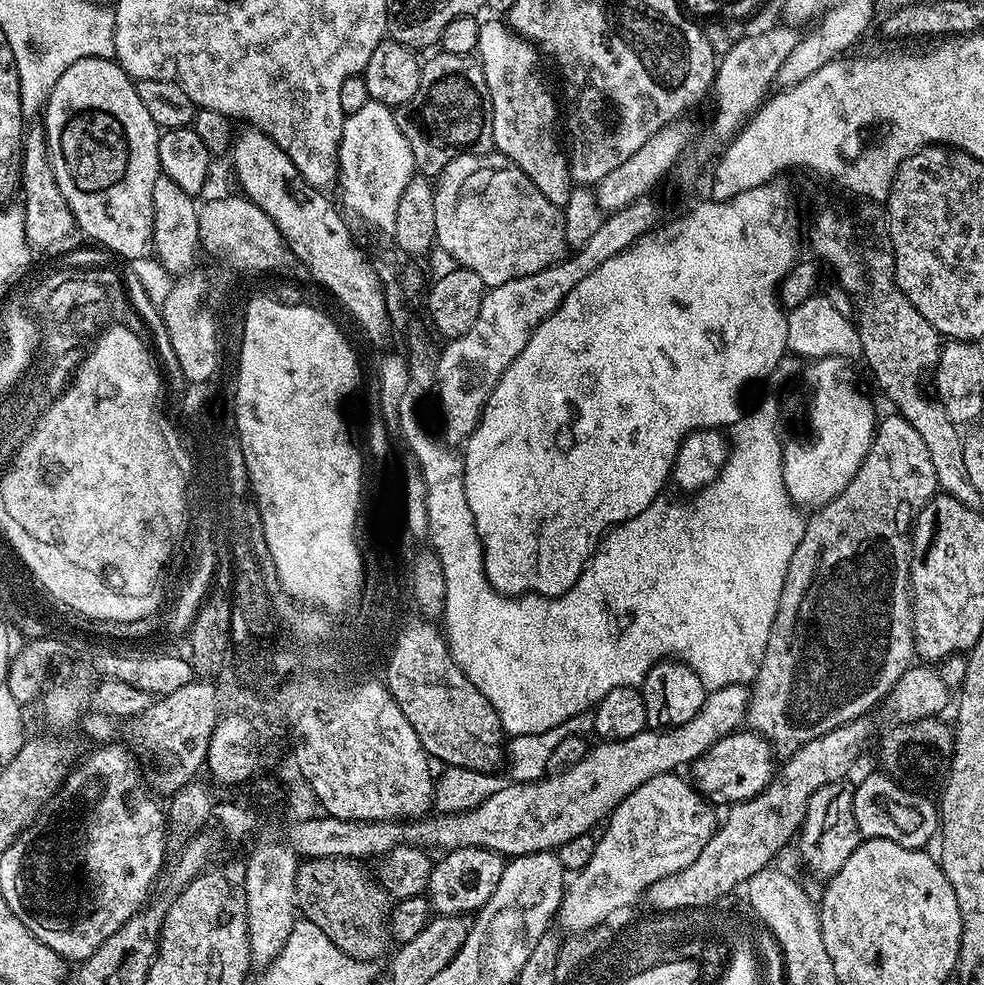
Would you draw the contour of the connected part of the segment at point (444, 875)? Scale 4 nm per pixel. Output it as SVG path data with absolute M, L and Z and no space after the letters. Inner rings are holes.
M454 848L443 853L444 856L435 861L432 874L426 891L428 901L432 903L432 910L438 916L462 916L475 914L480 911L481 906L494 894L498 887L498 878L502 878L506 860L498 852L491 852L489 848Z

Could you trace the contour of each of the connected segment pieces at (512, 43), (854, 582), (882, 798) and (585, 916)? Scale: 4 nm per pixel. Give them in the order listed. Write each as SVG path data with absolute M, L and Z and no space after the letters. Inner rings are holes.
M492 19L496 20L481 23L476 52L486 74L495 151L517 164L545 198L563 206L574 181L569 157L560 153L560 144L552 133L556 128L556 100L540 77L541 53L532 41L517 36L503 19Z
M891 414L879 421L876 425L876 436L872 440L870 450L866 454L866 458L862 462L862 466L858 466L858 470L854 474L854 478L849 482L842 491L840 491L836 497L824 505L823 508L815 509L807 517L804 525L804 533L802 534L802 542L798 542L798 550L794 550L794 558L790 558L790 570L786 574L786 582L782 586L782 598L780 599L780 605L778 606L778 614L774 618L774 626L770 630L770 642L766 642L766 654L762 658L762 666L758 670L756 679L750 688L750 699L748 701L748 715L746 717L746 724L751 731L756 735L764 737L773 749L777 753L784 752L783 754L791 754L796 752L802 746L806 746L806 742L810 742L814 738L822 738L822 734L830 734L830 730L834 730L838 726L842 726L846 722L850 722L854 718L871 713L872 707L882 701L889 695L892 688L902 678L903 672L907 668L911 668L914 664L914 641L912 639L912 526L916 518L916 513L921 512L926 505L931 502L933 496L937 495L938 487L936 482L936 476L934 474L934 462L930 462L930 450L926 450L926 442L922 442L922 437L919 436L918 430L914 430L914 426L910 426L910 422L906 422L906 418L902 418L899 414Z
M878 770L868 776L859 785L855 785L854 822L858 826L861 837L869 840L889 840L907 848L923 849L937 835L940 817L935 803L932 804L920 792L911 792L900 785L899 779Z
M669 774L650 778L650 782L642 782L638 790L634 790L612 811L603 825L604 833L598 836L589 864L577 871L565 887L558 924L570 932L569 934L588 932L597 925L603 925L607 916L630 907L639 896L641 899L648 888L658 882L658 878L666 878L690 866L690 862L694 862L694 858L702 854L702 846L706 846L706 842L710 842L712 837L707 824L709 805L698 798L695 787L684 788L683 782L675 780L676 778L675 775Z

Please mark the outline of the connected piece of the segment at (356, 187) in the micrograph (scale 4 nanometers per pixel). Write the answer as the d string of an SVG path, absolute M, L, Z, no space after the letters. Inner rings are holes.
M369 100L366 106L362 106L362 110L354 110L345 115L338 157L338 185L340 184L341 200L339 203L353 221L361 220L368 228L377 228L384 234L391 233L394 214L398 210L398 198L402 198L402 190L406 190L406 182L410 182L415 172L416 159L410 150L410 142L406 142L402 130L398 130L396 113L393 109L386 104L380 104L377 100Z

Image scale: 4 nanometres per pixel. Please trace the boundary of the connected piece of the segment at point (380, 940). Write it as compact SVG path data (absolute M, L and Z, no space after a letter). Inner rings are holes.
M342 856L330 858L308 858L296 869L294 878L294 894L296 907L301 913L310 914L310 919L338 950L350 954L355 960L375 961L384 951L389 951L390 945L390 917L392 915L393 901L388 900L388 892L380 888L380 884L364 868L359 868L357 861Z

